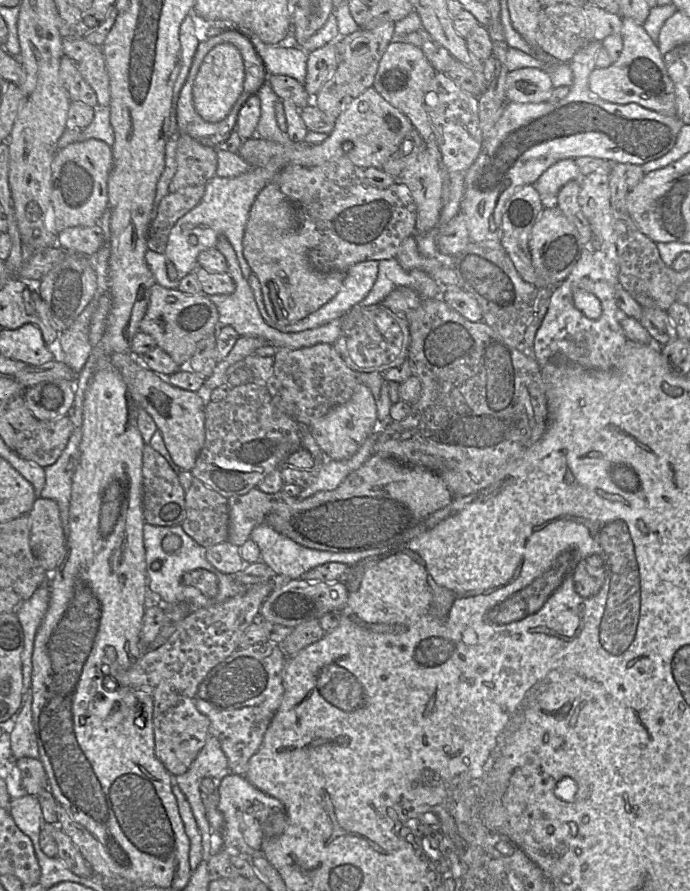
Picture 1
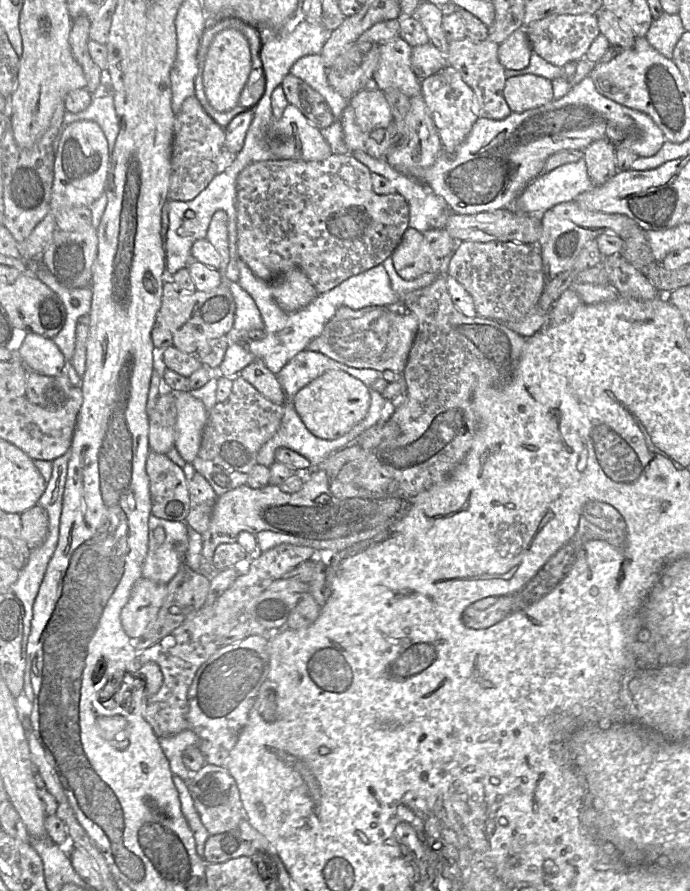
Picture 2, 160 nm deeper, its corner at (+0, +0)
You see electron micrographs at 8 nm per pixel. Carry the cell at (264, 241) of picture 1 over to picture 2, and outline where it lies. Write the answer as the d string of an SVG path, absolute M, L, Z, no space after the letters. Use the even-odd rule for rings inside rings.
M292 268L269 283L273 300L287 312L296 312L310 304L317 296L308 277L299 268Z

